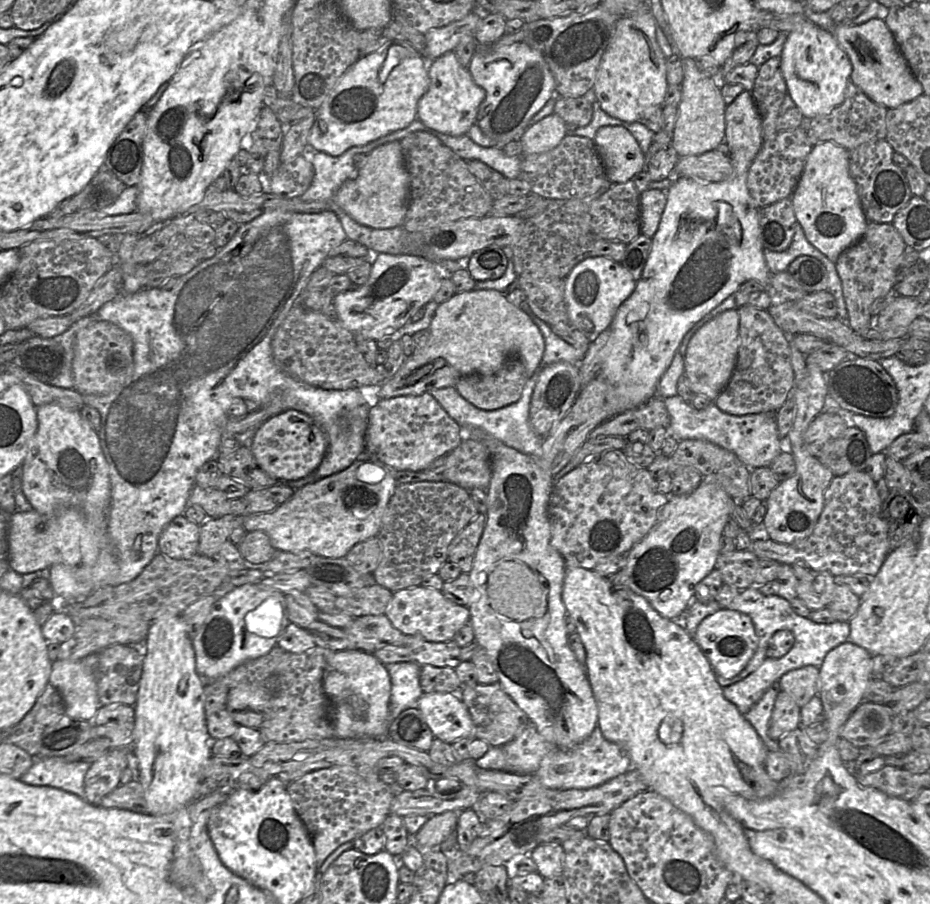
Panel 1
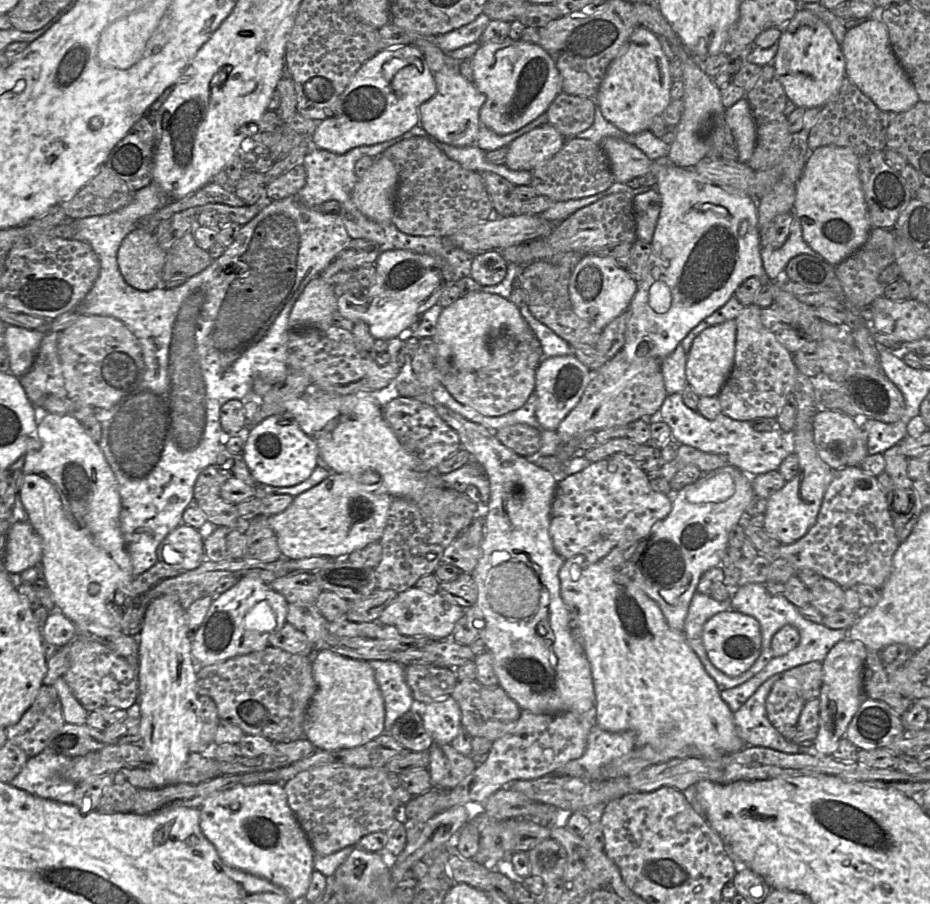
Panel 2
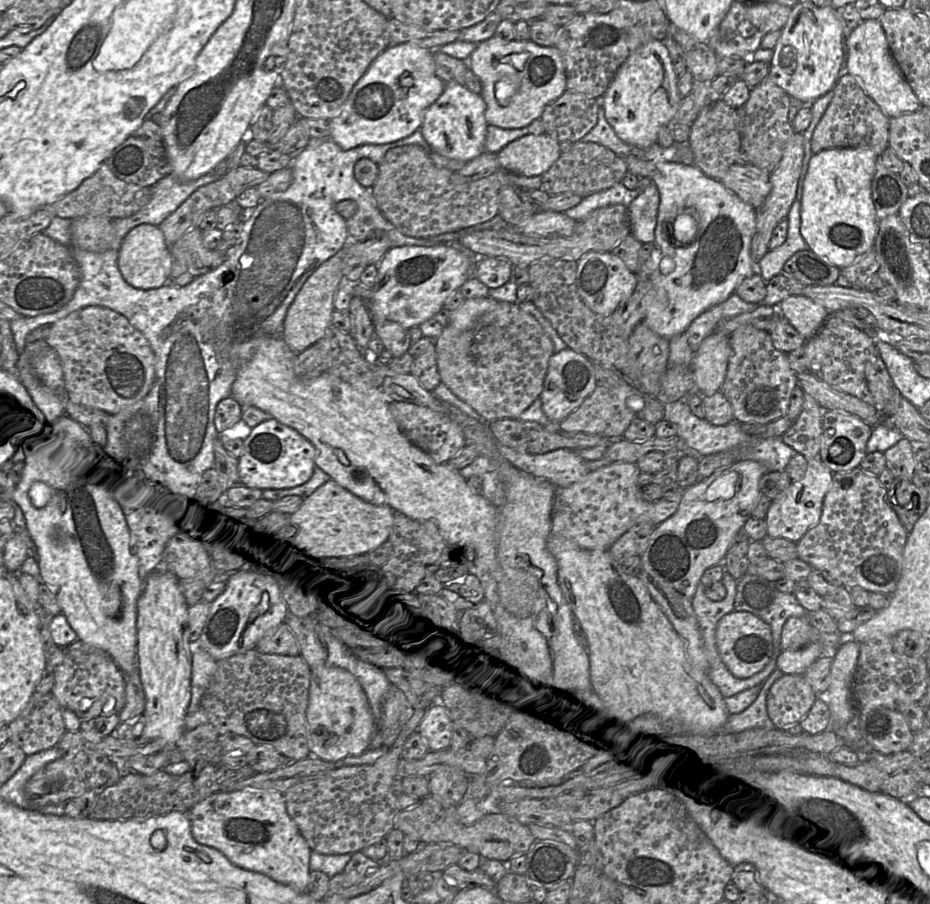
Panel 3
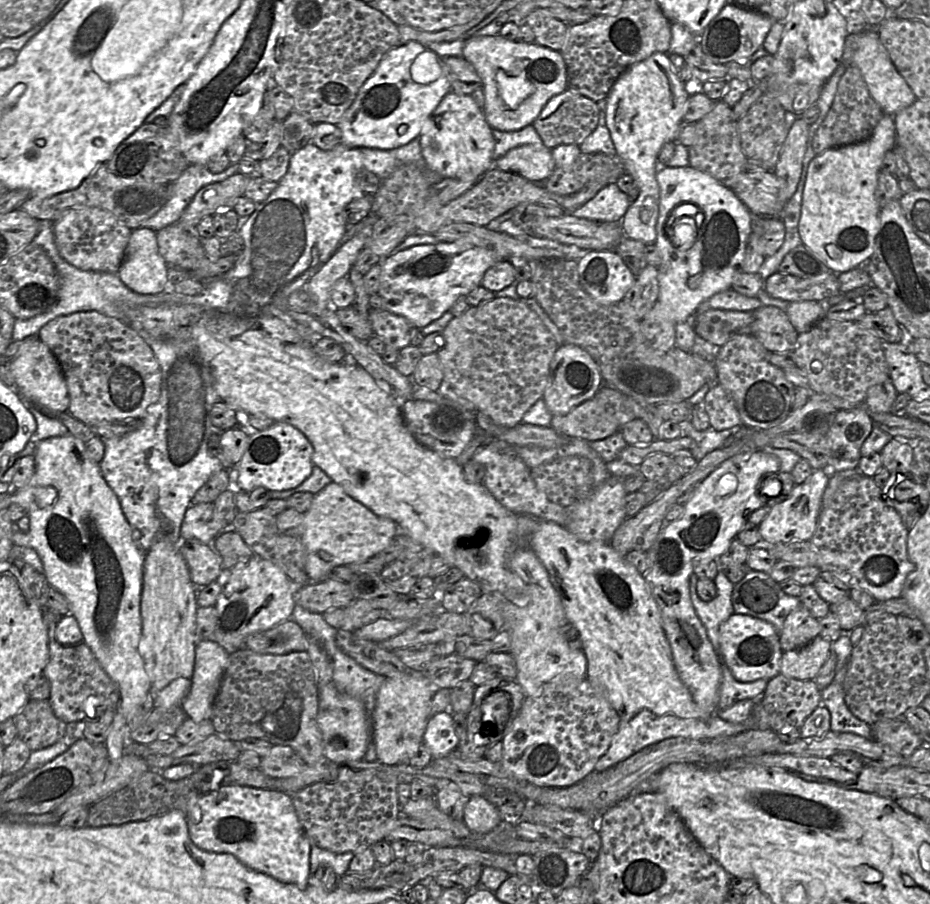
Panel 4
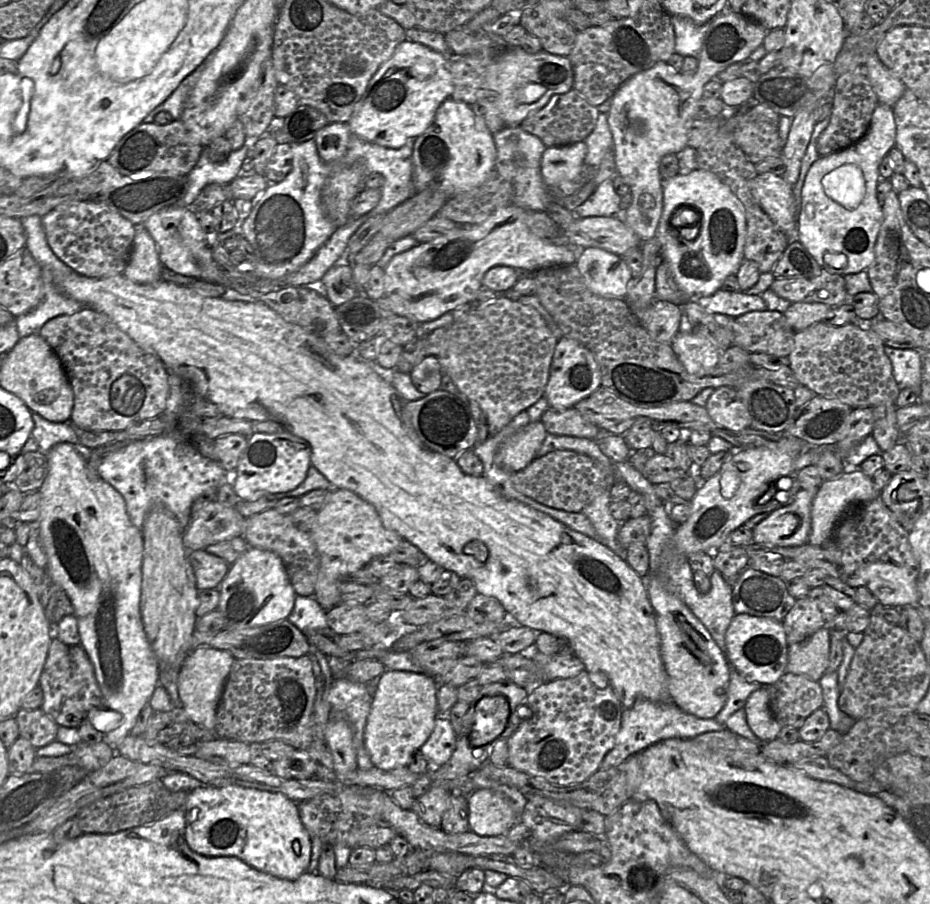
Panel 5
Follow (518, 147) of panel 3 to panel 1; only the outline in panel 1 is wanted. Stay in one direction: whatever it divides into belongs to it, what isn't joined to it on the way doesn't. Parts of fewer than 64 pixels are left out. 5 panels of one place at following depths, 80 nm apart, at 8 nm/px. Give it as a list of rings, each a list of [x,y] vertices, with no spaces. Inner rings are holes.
[[[552,113],[530,125],[520,137],[522,155],[540,154],[555,148],[567,134],[563,119]]]

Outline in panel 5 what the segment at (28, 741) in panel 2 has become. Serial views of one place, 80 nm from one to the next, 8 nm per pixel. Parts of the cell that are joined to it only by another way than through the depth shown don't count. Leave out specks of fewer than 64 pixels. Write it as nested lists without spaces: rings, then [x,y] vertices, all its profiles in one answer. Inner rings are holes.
[[[41,708],[20,709],[16,715],[20,737],[31,743],[35,749],[44,747],[56,740],[59,725]]]

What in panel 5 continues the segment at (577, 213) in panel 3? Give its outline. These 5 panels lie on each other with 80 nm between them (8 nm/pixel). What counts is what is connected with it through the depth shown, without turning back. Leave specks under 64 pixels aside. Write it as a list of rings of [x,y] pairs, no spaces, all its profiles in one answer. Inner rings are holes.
[[[609,178],[603,181],[584,203],[572,211],[574,216],[616,218],[621,197],[614,190],[613,180],[614,178]]]

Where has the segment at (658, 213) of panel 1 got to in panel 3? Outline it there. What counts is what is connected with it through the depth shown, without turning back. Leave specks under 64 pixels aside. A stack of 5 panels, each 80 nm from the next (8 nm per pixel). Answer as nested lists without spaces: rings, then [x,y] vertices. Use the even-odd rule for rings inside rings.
[[[654,182],[627,207],[631,235],[641,243],[653,243],[657,223],[660,194]]]

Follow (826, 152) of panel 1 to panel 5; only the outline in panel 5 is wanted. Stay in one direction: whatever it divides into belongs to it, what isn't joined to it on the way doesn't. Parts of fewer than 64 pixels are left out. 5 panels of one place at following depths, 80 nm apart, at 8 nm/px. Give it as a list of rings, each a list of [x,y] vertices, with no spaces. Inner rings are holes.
[[[878,103],[869,128],[856,143],[825,156],[810,166],[801,189],[798,241],[822,269],[842,276],[867,270],[874,260],[874,246],[883,221],[877,200],[879,164],[895,146],[892,107]]]

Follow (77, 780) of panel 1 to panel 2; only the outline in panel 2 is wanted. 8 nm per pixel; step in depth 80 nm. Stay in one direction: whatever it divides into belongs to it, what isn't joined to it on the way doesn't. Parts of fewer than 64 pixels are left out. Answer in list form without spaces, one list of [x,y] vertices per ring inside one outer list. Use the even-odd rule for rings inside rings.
[[[45,749],[38,755],[29,758],[20,773],[10,784],[40,798],[73,804],[76,784],[66,779],[66,767],[68,767],[72,758],[57,754],[50,749]]]

